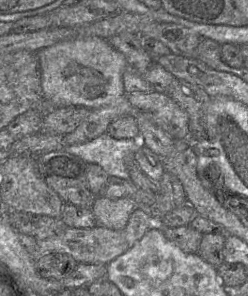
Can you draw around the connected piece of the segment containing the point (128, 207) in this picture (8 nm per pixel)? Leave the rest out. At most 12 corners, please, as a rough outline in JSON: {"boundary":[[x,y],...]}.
{"boundary":[[99,195],[91,210],[97,225],[119,230],[135,208],[132,198]]}

